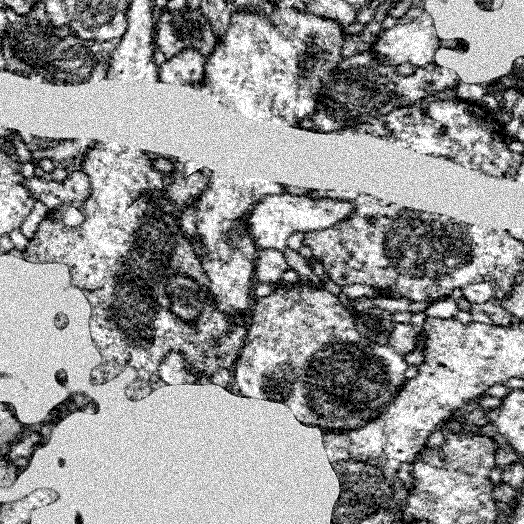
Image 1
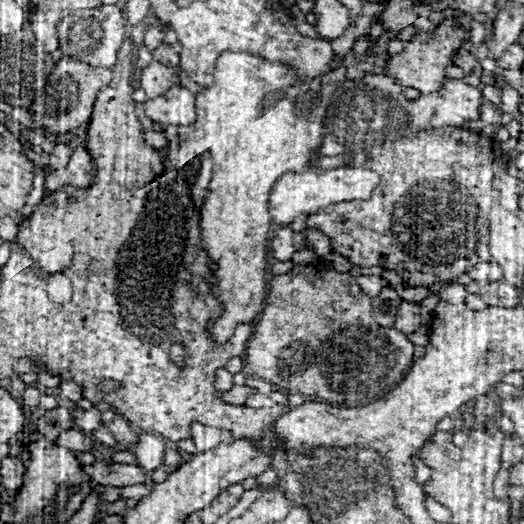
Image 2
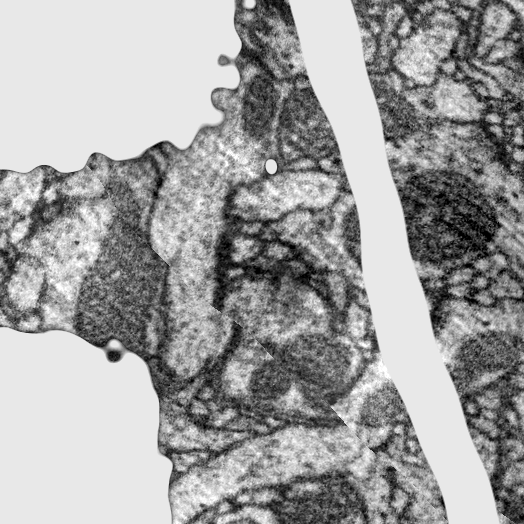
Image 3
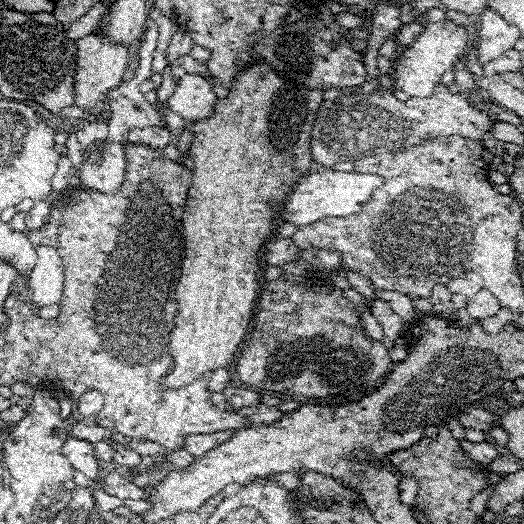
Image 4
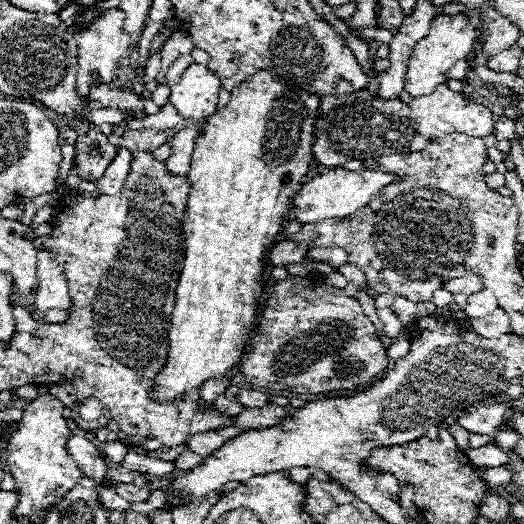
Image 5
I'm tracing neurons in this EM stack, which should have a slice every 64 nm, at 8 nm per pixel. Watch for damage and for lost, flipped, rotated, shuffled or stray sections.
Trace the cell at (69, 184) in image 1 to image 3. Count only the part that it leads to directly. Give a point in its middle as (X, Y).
(91, 181)

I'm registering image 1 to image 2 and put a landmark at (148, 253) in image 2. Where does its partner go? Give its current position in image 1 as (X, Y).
(138, 267)

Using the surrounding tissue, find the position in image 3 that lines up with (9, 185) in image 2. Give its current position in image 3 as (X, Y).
(16, 190)

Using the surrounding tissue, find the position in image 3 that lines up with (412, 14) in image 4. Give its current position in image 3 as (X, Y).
(421, 0)

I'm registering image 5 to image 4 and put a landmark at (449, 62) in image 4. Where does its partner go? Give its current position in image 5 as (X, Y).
(449, 62)

